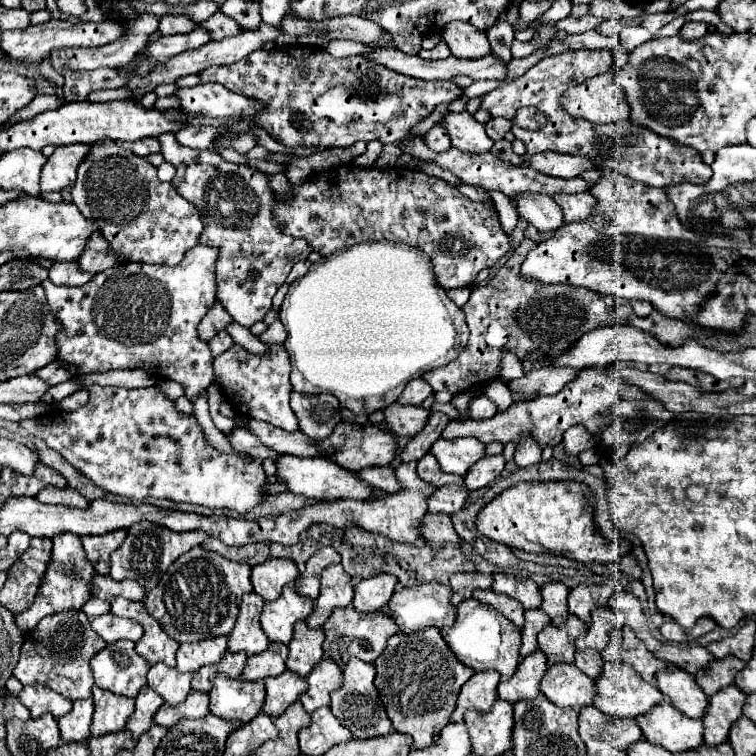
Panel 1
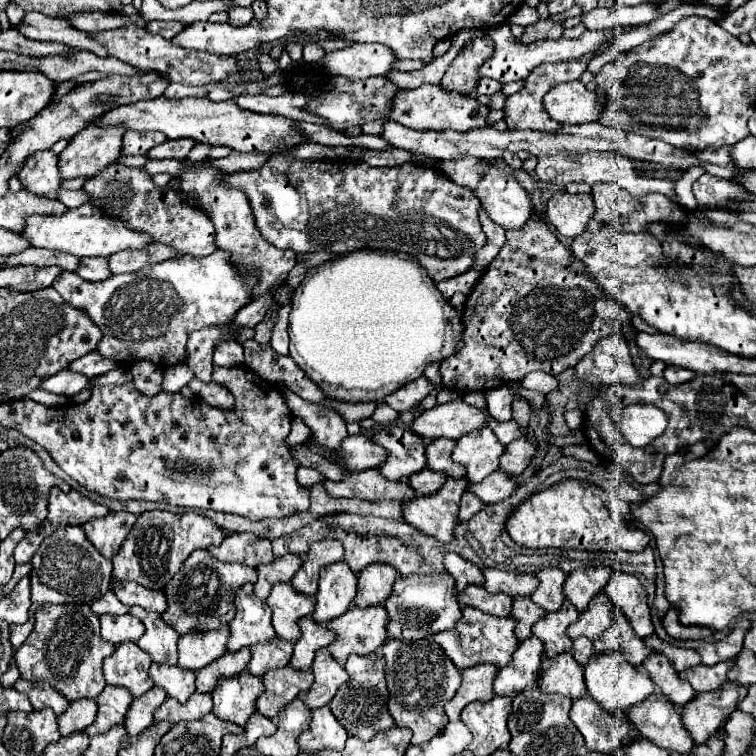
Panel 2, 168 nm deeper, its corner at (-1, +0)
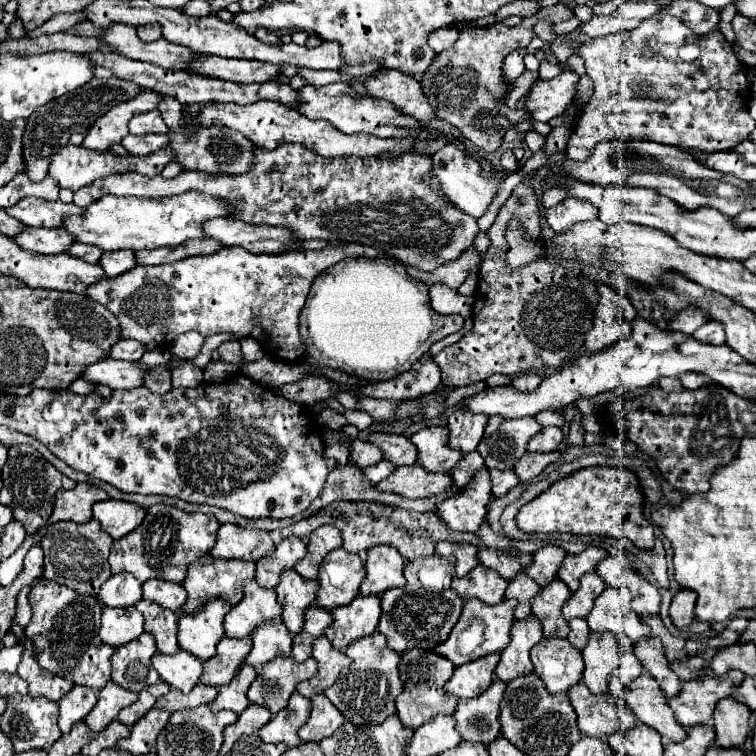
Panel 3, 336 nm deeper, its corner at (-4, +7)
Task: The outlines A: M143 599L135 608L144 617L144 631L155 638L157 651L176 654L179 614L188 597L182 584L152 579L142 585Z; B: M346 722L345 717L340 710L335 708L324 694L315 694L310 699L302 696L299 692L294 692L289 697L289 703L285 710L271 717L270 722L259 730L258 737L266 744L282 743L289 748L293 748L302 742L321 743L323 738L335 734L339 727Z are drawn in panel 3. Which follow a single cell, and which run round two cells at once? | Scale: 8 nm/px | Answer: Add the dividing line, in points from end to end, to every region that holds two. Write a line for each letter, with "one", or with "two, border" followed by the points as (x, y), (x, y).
A: two, border (143, 599), (153, 601), (163, 608), (170, 609), (178, 614)
B: two, border (310, 698), (308, 717), (297, 730), (301, 740)

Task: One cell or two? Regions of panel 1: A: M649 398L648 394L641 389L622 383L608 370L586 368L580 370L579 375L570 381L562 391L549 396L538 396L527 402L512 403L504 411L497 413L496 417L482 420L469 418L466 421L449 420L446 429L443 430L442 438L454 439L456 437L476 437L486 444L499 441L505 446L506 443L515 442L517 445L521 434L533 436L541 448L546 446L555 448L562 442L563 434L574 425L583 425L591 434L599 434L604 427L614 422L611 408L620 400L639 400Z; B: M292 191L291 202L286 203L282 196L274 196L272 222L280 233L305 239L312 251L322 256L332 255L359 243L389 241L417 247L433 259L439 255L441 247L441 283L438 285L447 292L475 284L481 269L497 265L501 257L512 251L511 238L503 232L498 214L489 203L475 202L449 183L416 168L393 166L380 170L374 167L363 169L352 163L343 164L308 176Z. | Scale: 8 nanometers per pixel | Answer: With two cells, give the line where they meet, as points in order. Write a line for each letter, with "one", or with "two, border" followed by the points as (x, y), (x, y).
A: one
B: one

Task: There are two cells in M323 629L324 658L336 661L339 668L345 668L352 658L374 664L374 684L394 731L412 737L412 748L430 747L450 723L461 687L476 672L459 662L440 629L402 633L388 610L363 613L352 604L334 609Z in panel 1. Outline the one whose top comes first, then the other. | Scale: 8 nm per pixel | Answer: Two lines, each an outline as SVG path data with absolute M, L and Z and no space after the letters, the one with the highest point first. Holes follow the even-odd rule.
M352 604L333 610L331 617L323 624L325 633L324 658L336 661L339 668L345 668L352 658L372 663L385 650L389 637L400 632L397 623L389 616L388 610L363 613Z
M428 627L389 637L385 650L374 662L376 685L394 731L412 737L412 748L425 749L450 723L457 697L464 683L476 671L459 662L449 649L440 629Z

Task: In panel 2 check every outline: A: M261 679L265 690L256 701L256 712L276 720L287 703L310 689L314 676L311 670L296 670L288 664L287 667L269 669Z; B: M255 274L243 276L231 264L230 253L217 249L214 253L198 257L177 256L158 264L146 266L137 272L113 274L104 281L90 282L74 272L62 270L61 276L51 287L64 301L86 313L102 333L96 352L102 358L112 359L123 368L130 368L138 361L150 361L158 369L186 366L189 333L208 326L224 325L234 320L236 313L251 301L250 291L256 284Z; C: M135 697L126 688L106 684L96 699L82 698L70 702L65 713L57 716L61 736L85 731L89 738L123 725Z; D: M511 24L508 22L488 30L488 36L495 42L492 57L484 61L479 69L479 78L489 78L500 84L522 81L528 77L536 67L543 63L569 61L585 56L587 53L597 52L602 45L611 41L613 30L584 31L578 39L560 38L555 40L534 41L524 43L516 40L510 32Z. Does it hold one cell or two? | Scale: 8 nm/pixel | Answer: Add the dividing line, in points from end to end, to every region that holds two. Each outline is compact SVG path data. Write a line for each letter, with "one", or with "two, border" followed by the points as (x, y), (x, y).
A: one
B: one
C: two, border (95, 699), (96, 714), (85, 730)
D: one

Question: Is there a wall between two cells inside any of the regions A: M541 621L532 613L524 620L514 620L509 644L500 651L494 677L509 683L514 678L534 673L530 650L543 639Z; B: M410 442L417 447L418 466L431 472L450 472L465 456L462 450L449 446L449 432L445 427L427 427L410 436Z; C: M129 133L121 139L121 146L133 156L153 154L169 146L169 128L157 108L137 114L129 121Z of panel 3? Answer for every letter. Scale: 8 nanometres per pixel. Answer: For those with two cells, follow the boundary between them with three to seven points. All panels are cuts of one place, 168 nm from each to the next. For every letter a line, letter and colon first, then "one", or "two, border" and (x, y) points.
A: one
B: one
C: two, border (130, 134), (152, 132), (165, 133), (167, 135)

